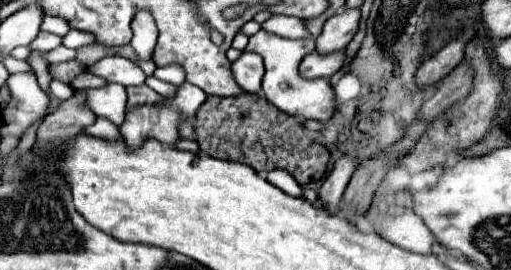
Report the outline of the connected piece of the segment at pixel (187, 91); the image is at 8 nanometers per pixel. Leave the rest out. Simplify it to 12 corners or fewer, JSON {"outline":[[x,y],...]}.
{"outline":[[181,84],[163,106],[127,112],[121,134],[137,148],[145,138],[173,144],[181,116],[195,116],[207,94]]}

